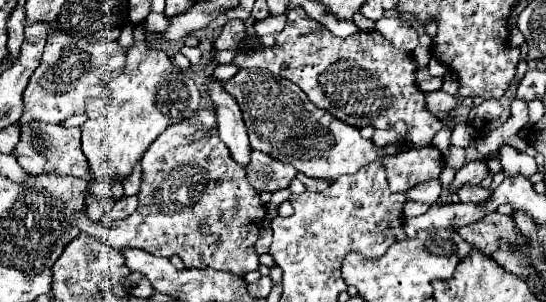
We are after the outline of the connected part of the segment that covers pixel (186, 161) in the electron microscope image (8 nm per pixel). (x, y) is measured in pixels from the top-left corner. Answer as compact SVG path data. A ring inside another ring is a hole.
M215 109L195 111L193 117L183 119L181 123L169 125L149 147L141 159L143 181L139 191L139 207L133 215L113 225L93 223L87 219L85 211L77 215L79 231L93 235L111 247L125 249L143 249L157 257L179 255L185 267L213 267L219 271L233 271L245 275L259 267L259 255L255 251L255 241L259 237L259 223L265 217L265 203L261 205L261 193L247 183L247 173L241 165L233 163L229 149L219 139Z

